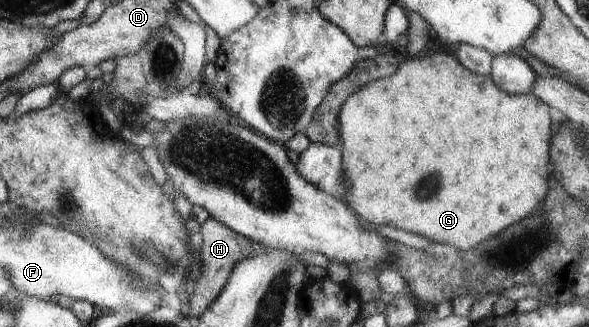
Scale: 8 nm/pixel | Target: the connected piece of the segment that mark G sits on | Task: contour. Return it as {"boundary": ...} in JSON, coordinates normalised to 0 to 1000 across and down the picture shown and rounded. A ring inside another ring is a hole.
{"boundary":[[[757,147],[754,159],[744,159],[744,165],[720,165],[720,171],[706,171],[706,177],[693,177],[693,183],[684,187],[686,190],[677,193],[676,208],[672,208],[662,232],[643,242],[637,239],[633,248],[623,251],[618,263],[608,269],[604,281],[599,281],[581,315],[577,336],[574,336],[574,422],[577,422],[577,477],[581,477],[581,495],[577,495],[577,502],[581,502],[584,557],[587,557],[587,569],[591,569],[591,581],[581,593],[581,615],[598,636],[599,651],[606,661],[606,667],[621,673],[623,679],[628,679],[628,685],[652,685],[655,691],[679,697],[681,703],[686,703],[686,709],[720,722],[720,728],[730,740],[762,746],[778,765],[795,765],[795,758],[808,752],[812,740],[818,740],[818,734],[825,734],[825,728],[832,728],[832,722],[846,716],[846,709],[849,709],[849,703],[856,703],[859,691],[866,691],[866,685],[873,685],[879,679],[879,673],[893,667],[893,661],[903,661],[903,654],[913,642],[913,630],[920,624],[920,612],[924,612],[924,599],[927,599],[927,581],[930,581],[930,557],[927,557],[927,544],[934,535],[930,453],[935,437],[934,379],[937,379],[934,349],[930,346],[934,343],[930,333],[932,324],[927,324],[919,306],[913,306],[913,300],[910,300],[910,294],[903,284],[859,287],[859,281],[852,281],[849,269],[842,269],[842,263],[839,263],[830,229],[808,226],[806,220],[791,214],[791,208],[788,208],[771,177],[767,156],[761,147]]]}

